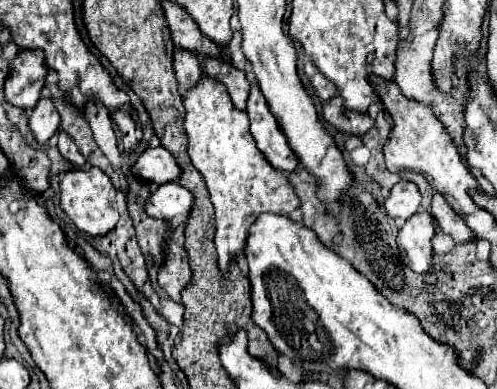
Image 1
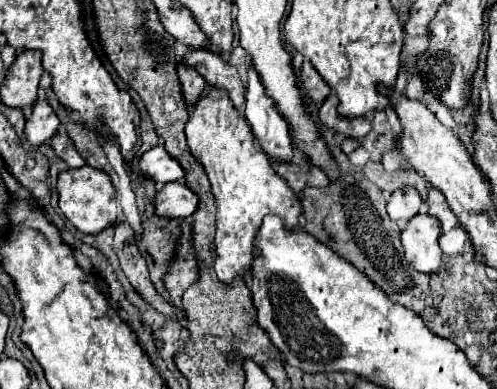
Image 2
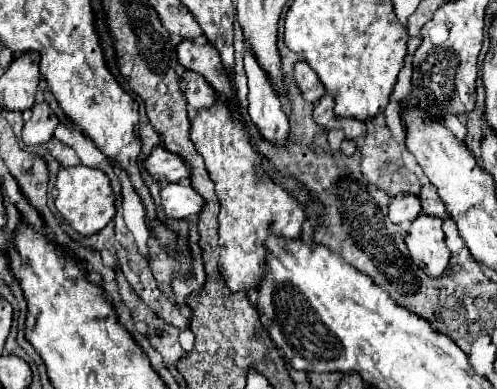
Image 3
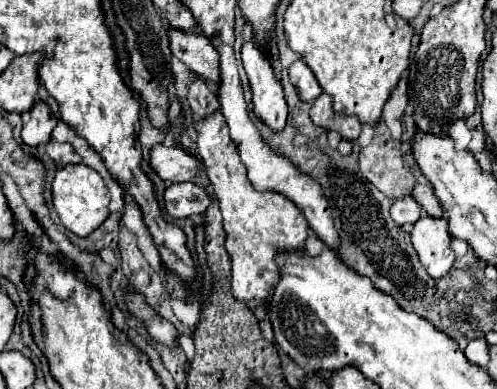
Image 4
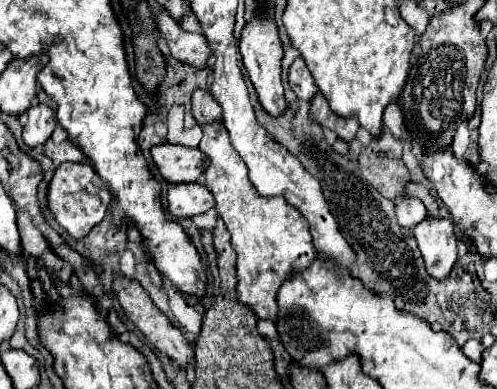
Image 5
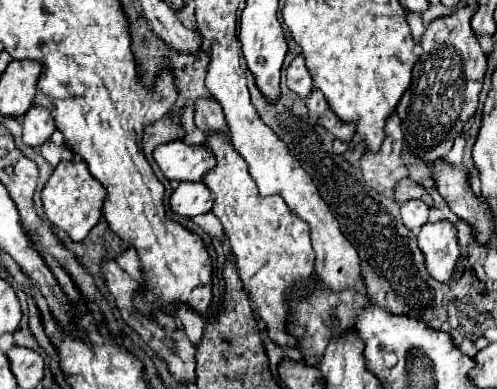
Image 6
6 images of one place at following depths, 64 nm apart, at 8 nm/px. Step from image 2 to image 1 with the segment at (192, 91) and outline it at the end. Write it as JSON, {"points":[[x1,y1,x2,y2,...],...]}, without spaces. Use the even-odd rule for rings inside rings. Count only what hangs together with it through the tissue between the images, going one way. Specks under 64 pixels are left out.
{"points":[[174,50,174,70,180,88,192,88,194,82,198,82,202,76,196,54,188,50]]}

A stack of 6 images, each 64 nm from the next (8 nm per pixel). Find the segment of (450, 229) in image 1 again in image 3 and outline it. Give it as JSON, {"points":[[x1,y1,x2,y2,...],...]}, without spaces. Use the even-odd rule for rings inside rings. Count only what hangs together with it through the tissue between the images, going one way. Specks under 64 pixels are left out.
{"points":[[424,184,420,190,420,202,422,202,422,212,428,216,438,216,438,218,446,218,448,212,444,208,444,204,440,202,440,196,436,192,436,188,432,188,432,184]]}

